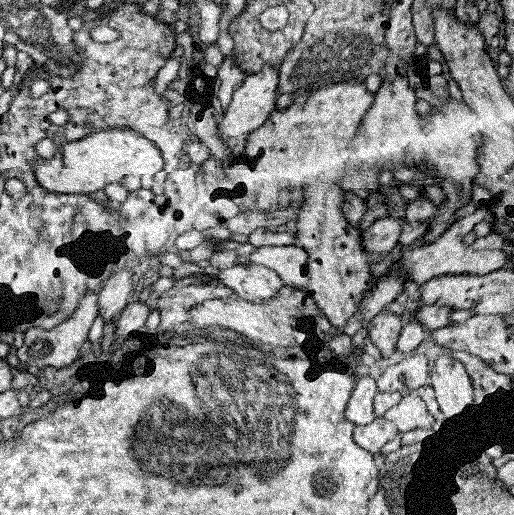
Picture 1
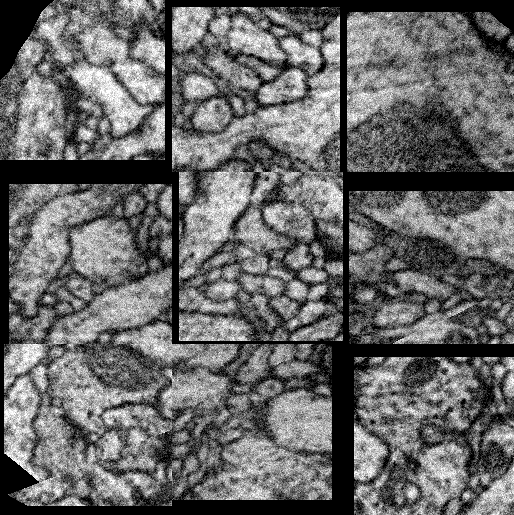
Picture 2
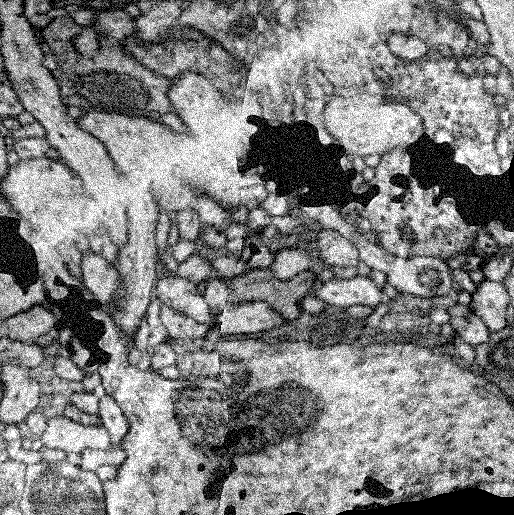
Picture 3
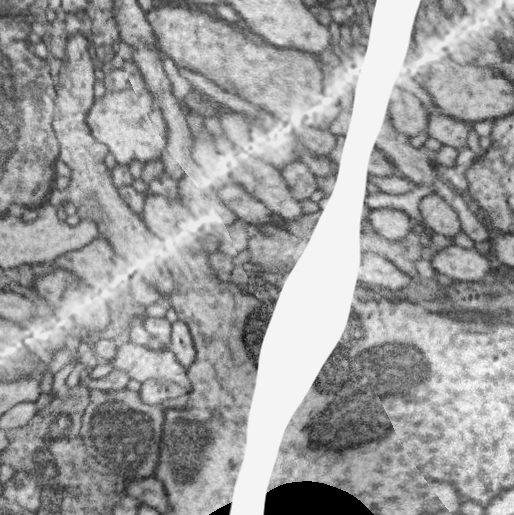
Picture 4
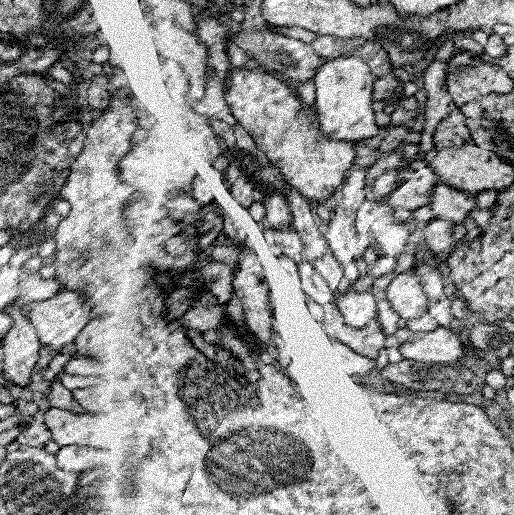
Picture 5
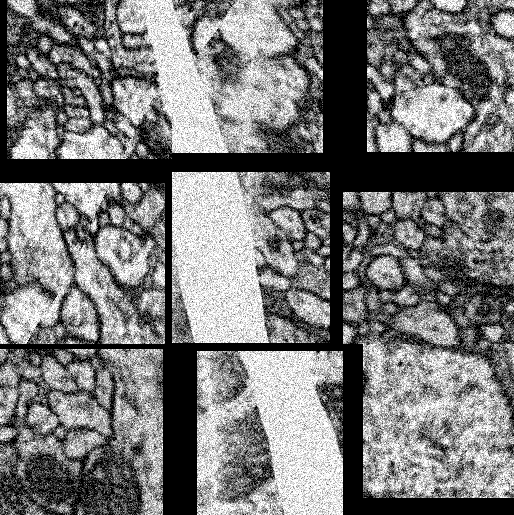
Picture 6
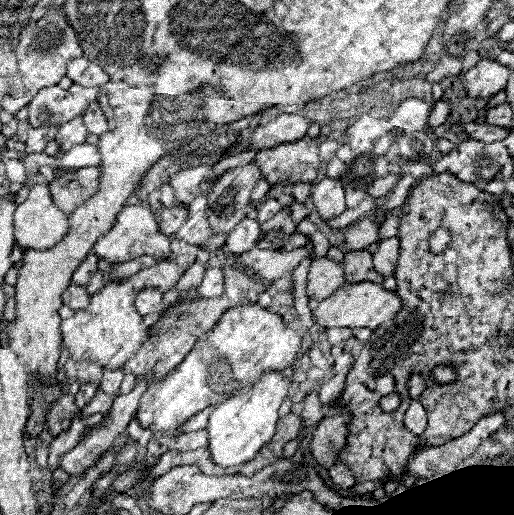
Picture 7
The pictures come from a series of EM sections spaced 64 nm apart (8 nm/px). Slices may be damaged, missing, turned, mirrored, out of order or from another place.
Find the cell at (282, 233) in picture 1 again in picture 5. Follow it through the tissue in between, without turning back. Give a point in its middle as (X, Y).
(291, 244)

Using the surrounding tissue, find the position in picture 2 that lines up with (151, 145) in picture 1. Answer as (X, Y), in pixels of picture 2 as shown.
(276, 423)

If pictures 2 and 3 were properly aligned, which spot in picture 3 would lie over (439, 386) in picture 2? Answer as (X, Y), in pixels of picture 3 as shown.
(432, 232)

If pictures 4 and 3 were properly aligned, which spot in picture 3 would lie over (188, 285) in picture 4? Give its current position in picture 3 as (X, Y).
(114, 365)

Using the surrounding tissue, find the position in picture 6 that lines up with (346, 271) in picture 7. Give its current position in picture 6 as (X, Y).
(395, 201)

